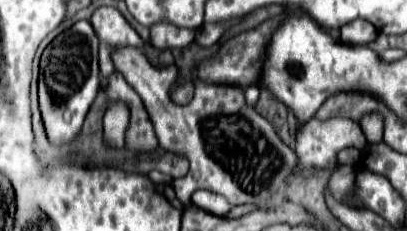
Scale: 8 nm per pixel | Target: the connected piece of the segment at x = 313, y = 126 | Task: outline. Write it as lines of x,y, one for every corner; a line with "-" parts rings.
309,119
297,129
298,171
315,166
334,169
335,155
345,147
363,149
367,145
361,127
351,119

